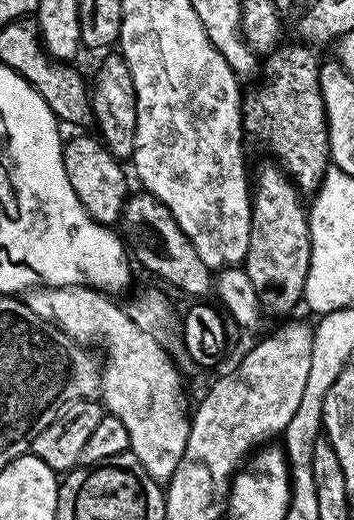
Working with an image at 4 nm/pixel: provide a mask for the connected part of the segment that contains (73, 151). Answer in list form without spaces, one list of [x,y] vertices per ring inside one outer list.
[[[95,134],[76,135],[64,143],[66,177],[70,177],[70,189],[78,193],[78,201],[86,213],[95,221],[105,225],[116,225],[124,214],[124,200],[130,194],[128,179],[124,176],[121,160],[115,159]]]

